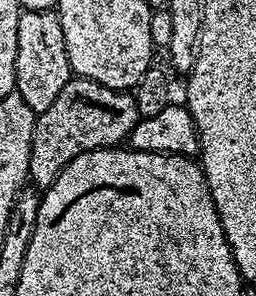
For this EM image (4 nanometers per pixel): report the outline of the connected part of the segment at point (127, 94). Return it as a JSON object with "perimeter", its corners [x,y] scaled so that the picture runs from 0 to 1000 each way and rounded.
{"perimeter":[[[273,264],[262,291],[230,304],[230,331],[215,331],[184,372],[145,382],[113,537],[109,605],[125,632],[148,642],[199,632],[262,547],[309,520],[391,500],[453,500],[500,476],[539,402],[516,307],[422,297],[367,270]]]}

